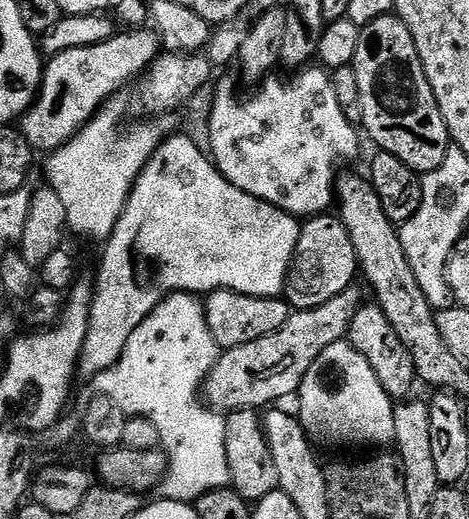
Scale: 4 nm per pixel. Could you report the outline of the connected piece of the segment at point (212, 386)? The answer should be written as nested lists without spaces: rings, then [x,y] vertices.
[[[350,287],[338,294],[338,298],[317,308],[293,311],[286,326],[266,338],[221,351],[202,385],[203,399],[213,409],[227,414],[237,410],[264,410],[279,405],[276,403],[287,396],[295,397],[302,386],[302,378],[306,378],[306,370],[314,366],[314,358],[318,358],[326,346],[334,346],[334,342],[347,337],[350,318],[354,318],[362,303],[358,288]]]

